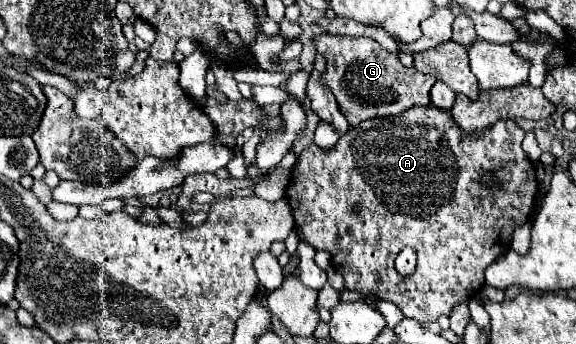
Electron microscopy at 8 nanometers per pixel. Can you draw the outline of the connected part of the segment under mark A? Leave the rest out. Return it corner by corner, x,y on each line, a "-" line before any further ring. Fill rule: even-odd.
413,106
413,108
405,110
403,114
399,114
399,116
365,120
359,126
349,128
347,134
343,134
339,138
339,142
337,142
337,146
333,150
325,152
325,150
321,150
319,146
313,144
313,146
309,146
307,150
303,150
299,154
299,158
297,158
293,170
291,170
289,186
285,190
285,200
289,202
291,212
293,212
293,220
295,220
295,226
297,226
297,236
301,240
307,240
309,246
327,250
331,254
331,266
337,272
341,272
345,288
349,288
349,290
355,288
361,294
373,294
379,300
389,300
405,314
405,318
411,318
411,320
415,320
419,324
435,322
443,314
449,316
455,304
473,298
475,292
481,290
481,286
485,284
485,278
483,278
485,268
491,262
495,262
501,254
505,254
505,250
511,248
511,234
513,234
515,226
523,224
531,214
531,208
533,208
533,202
535,202
535,196
537,196
539,188
537,188
535,164
527,158
527,154
521,148
523,138
525,138
525,132
513,120
499,120
495,126
487,128
485,132
473,134
473,136
465,134
465,132
461,132
457,128
455,120
451,118
451,114
447,110
437,110
435,106
-
485,172
493,172
501,180
501,186
495,192
489,192
487,188
481,186
481,176
-
353,206
361,206
361,210
353,212
351,210
-
403,246
411,246
417,252
417,270
415,270
415,274
411,274
407,278
401,278
395,272
395,266
393,266
395,256
403,250

